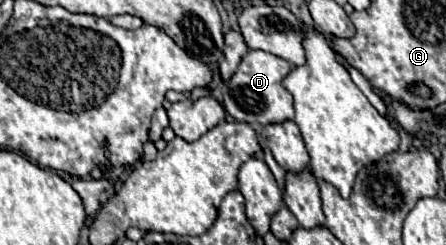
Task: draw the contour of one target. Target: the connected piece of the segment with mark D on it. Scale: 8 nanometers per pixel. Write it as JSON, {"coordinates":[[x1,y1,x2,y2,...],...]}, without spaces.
{"coordinates":[[249,51,235,75,229,79,229,91,223,97,223,105,231,117,245,123,259,123,259,125,273,125,273,123,285,123,293,119,293,97,289,97,289,91,281,85,281,81,289,75,291,65,265,51]]}

